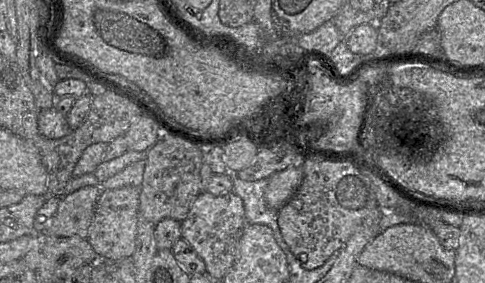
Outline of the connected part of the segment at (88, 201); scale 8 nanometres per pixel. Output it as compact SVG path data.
M84 186L60 198L50 226L31 236L85 238L93 218L95 203L102 192L100 186Z

